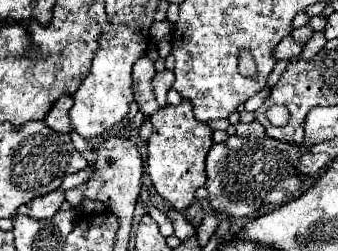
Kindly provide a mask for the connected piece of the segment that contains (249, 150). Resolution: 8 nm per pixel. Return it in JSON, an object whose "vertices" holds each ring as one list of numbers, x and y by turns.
{"vertices":[[232,135,226,143,214,145,206,159,206,189,210,207,230,219,254,219,282,207,282,203,288,203,288,199,298,197,302,189,302,179,296,169,298,151,298,147,270,137,242,139,238,135]]}

